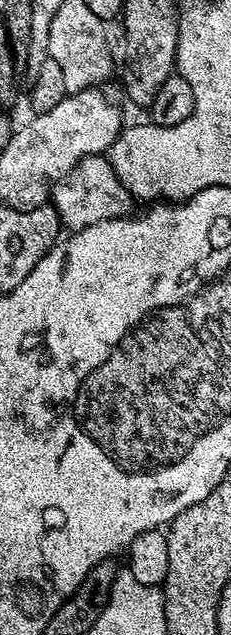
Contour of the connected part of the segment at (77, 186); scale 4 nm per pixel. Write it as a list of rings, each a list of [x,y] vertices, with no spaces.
[[[106,156],[86,157],[69,171],[61,181],[55,184],[49,198],[59,212],[59,220],[68,230],[84,229],[93,223],[108,221],[114,217],[125,217],[132,212],[133,196],[121,179],[114,173]]]

